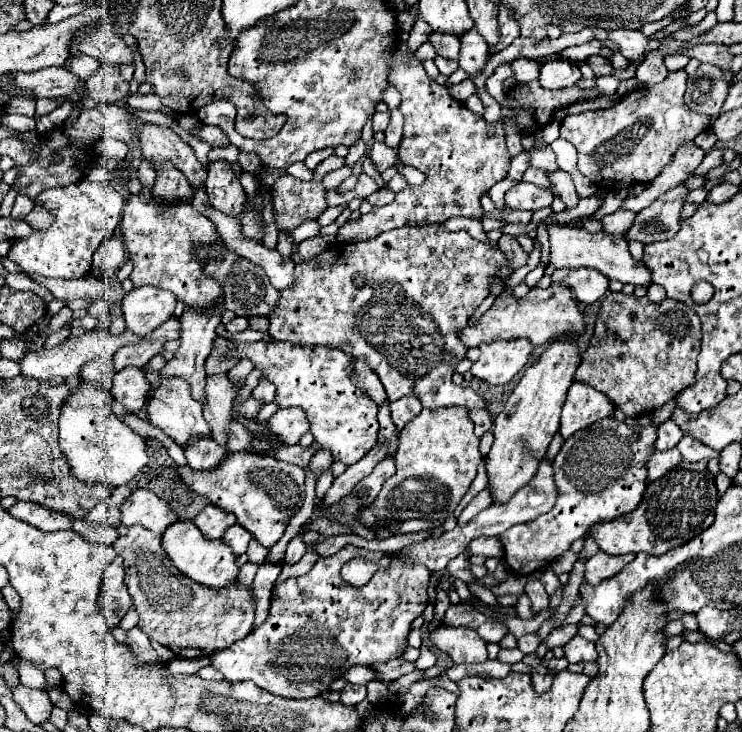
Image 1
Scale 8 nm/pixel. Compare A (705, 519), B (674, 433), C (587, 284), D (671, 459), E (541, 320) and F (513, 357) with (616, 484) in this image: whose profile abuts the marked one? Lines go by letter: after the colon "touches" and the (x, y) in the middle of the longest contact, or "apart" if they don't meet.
A: touches (621, 515)
B: touches (655, 438)
C: apart
D: touches (646, 466)
E: apart
F: apart

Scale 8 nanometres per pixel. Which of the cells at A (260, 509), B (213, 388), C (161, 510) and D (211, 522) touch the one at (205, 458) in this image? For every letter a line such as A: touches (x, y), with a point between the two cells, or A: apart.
A: touches (209, 469)
B: touches (217, 443)
C: apart
D: apart

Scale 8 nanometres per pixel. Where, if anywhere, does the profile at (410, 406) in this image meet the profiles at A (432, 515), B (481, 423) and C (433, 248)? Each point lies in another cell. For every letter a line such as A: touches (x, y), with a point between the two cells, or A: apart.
A: touches (412, 418)
B: apart
C: touches (409, 396)

